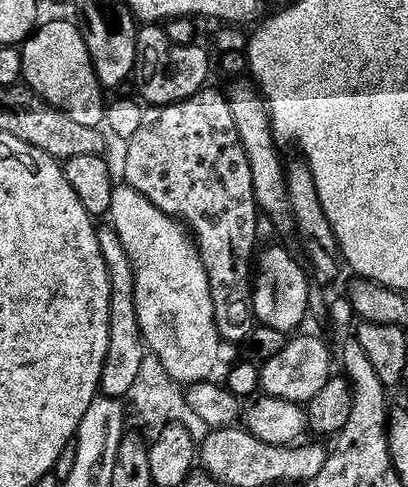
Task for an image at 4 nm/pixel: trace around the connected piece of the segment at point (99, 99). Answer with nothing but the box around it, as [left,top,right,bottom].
[21,21,107,127]

